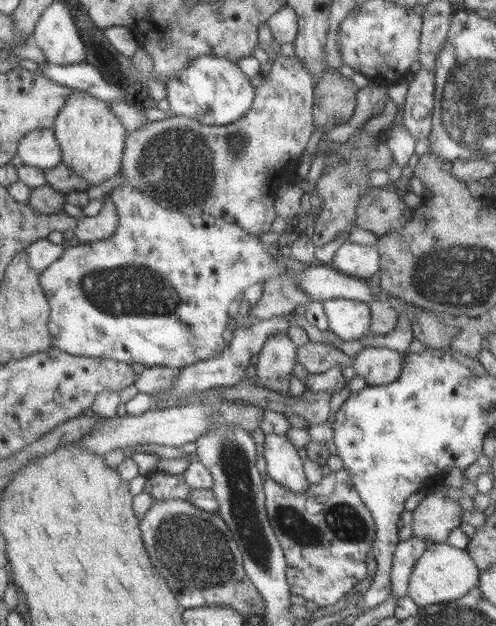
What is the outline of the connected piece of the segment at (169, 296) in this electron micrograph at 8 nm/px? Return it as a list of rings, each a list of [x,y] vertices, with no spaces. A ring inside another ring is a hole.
[[[130,182],[115,186],[111,191],[111,199],[116,204],[118,214],[121,216],[113,236],[105,240],[79,243],[77,246],[67,245],[61,257],[39,276],[41,289],[45,291],[45,297],[50,305],[48,330],[51,334],[52,347],[75,356],[107,357],[131,365],[137,363],[146,367],[163,366],[179,369],[200,360],[219,356],[225,349],[223,332],[228,328],[227,324],[232,318],[230,312],[235,308],[235,304],[242,299],[249,286],[257,285],[259,282],[263,283],[273,276],[283,276],[287,272],[286,268],[276,260],[273,251],[261,243],[258,235],[251,234],[225,219],[210,214],[189,216],[178,210],[163,208],[155,199],[149,198]]]

